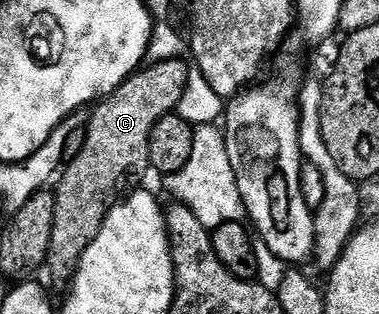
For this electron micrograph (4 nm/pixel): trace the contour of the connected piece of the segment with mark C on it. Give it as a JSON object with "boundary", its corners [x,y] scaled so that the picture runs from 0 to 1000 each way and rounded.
{"boundary":[[[467,182],[422,197],[401,194],[351,226],[309,290],[296,293],[251,344],[256,354],[245,360],[243,382],[230,385],[227,462],[219,465],[206,500],[174,519],[158,586],[145,586],[142,596],[148,615],[142,742],[132,755],[121,838],[129,854],[137,847],[137,863],[153,885],[177,892],[198,866],[216,806],[269,729],[274,694],[319,631],[317,605],[335,589],[338,570],[354,567],[367,545],[393,541],[401,414],[433,373],[467,350],[472,328],[491,315],[491,293],[501,277],[496,213],[480,191],[483,185]]]}

